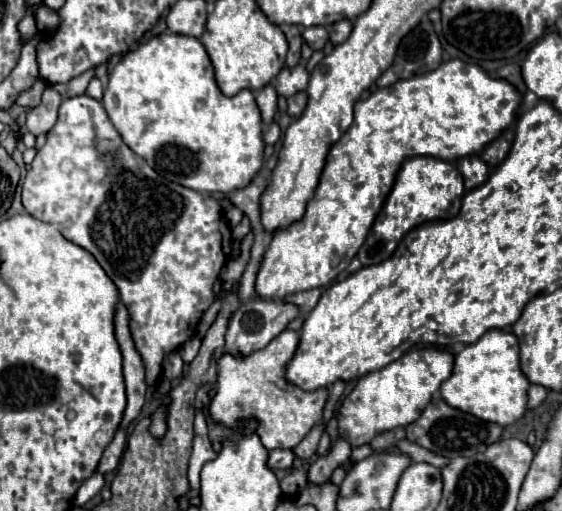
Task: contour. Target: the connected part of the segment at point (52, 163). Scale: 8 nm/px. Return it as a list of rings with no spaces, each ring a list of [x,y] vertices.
[[[84,93],[60,103],[58,121],[26,173],[22,205],[32,217],[56,223],[60,233],[92,253],[114,281],[120,301],[130,313],[130,333],[146,369],[146,385],[156,383],[164,357],[192,337],[190,325],[198,325],[202,313],[212,305],[214,283],[232,251],[232,233],[218,199],[212,193],[198,193],[158,175],[122,141],[102,103]]]

